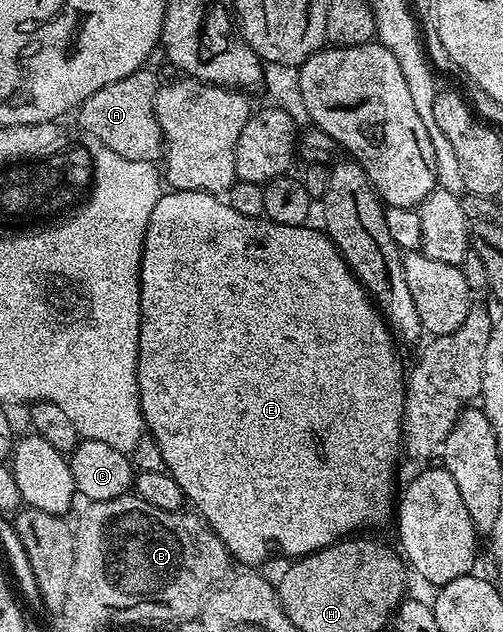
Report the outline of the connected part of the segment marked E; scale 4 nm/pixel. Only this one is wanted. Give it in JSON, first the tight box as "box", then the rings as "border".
{"box":[138,191,406,567],"border":[[[168,191],[168,192],[165,192],[165,193],[164,193],[164,194],[163,194],[163,195],[161,195],[161,197],[160,197],[160,198],[159,198],[159,199],[158,199],[158,203],[157,203],[157,204],[156,204],[156,206],[155,206],[155,207],[154,207],[154,211],[153,211],[153,212],[152,212],[152,214],[151,214],[151,215],[150,215],[150,223],[149,223],[149,224],[148,224],[148,226],[147,226],[147,227],[146,227],[146,235],[145,235],[145,236],[144,236],[144,254],[143,254],[143,255],[142,255],[142,263],[141,263],[141,264],[140,264],[140,346],[139,346],[139,347],[138,347],[138,391],[139,391],[139,392],[140,392],[140,410],[141,410],[141,411],[142,411],[142,415],[143,415],[143,416],[144,416],[144,424],[145,424],[145,426],[146,426],[146,429],[147,429],[147,432],[148,432],[148,433],[149,433],[149,434],[150,434],[150,435],[151,435],[151,437],[152,437],[152,438],[153,438],[153,439],[155,439],[155,441],[156,441],[156,442],[157,442],[157,443],[158,443],[158,447],[159,447],[159,448],[160,448],[160,450],[161,450],[161,451],[162,451],[162,457],[163,457],[163,459],[164,459],[164,466],[165,466],[165,468],[166,468],[166,471],[167,471],[167,473],[169,473],[169,474],[170,474],[170,475],[171,475],[171,477],[172,477],[172,478],[174,478],[174,480],[176,480],[176,482],[177,482],[177,483],[178,483],[178,487],[182,487],[182,491],[183,491],[183,492],[184,492],[184,495],[185,495],[185,498],[187,498],[187,500],[188,500],[188,501],[189,501],[189,502],[190,502],[190,505],[191,505],[191,508],[192,508],[192,509],[193,509],[193,510],[195,510],[195,512],[196,512],[196,513],[197,513],[197,514],[199,514],[199,516],[200,516],[200,517],[201,517],[201,518],[203,518],[203,520],[204,520],[204,521],[205,521],[205,522],[206,522],[206,524],[207,524],[207,526],[208,526],[208,528],[209,528],[209,529],[211,529],[211,530],[212,530],[212,532],[213,532],[213,533],[215,533],[215,534],[216,534],[216,537],[217,537],[217,538],[218,538],[218,540],[219,540],[219,541],[221,541],[221,542],[222,542],[222,543],[223,543],[223,545],[225,545],[225,546],[226,546],[226,548],[228,548],[228,555],[229,555],[229,558],[231,558],[231,560],[232,560],[232,561],[233,561],[233,562],[236,562],[236,561],[241,561],[241,563],[242,563],[242,564],[244,564],[244,567],[260,567],[260,566],[256,566],[256,565],[260,565],[260,564],[262,564],[262,563],[263,563],[263,561],[268,561],[268,560],[270,560],[270,559],[271,559],[271,557],[288,557],[288,558],[287,558],[287,559],[299,559],[299,558],[302,558],[302,557],[306,557],[306,556],[308,556],[308,554],[310,554],[310,553],[317,553],[317,552],[318,552],[318,551],[319,551],[319,549],[325,549],[325,547],[327,547],[327,545],[335,545],[335,544],[336,544],[336,542],[337,542],[337,541],[339,541],[339,540],[341,540],[341,539],[344,539],[344,538],[347,538],[347,537],[348,537],[348,536],[349,536],[349,535],[352,535],[352,534],[355,534],[355,533],[352,533],[352,532],[354,532],[354,531],[355,531],[355,529],[364,529],[364,528],[366,528],[366,527],[367,527],[367,525],[376,525],[376,524],[378,524],[378,523],[379,523],[379,521],[384,521],[384,520],[386,520],[386,519],[387,519],[387,517],[388,517],[388,512],[390,512],[390,511],[391,511],[391,509],[392,509],[392,512],[393,512],[393,509],[394,509],[394,495],[393,495],[393,499],[392,499],[392,472],[394,472],[394,471],[395,471],[395,469],[396,469],[396,460],[398,460],[398,459],[399,459],[399,457],[402,457],[402,430],[403,430],[403,428],[404,428],[404,390],[405,390],[405,388],[406,388],[406,373],[405,373],[405,370],[403,370],[403,371],[402,371],[402,370],[400,370],[400,361],[399,361],[399,359],[398,359],[398,358],[396,358],[396,349],[395,349],[395,347],[394,347],[394,346],[392,346],[392,341],[393,341],[393,342],[394,342],[394,337],[393,337],[393,334],[392,334],[392,333],[391,333],[391,332],[390,332],[390,330],[389,330],[389,328],[388,328],[388,322],[387,322],[387,321],[385,321],[385,320],[384,320],[384,318],[383,318],[383,316],[382,316],[382,314],[381,314],[381,312],[380,312],[380,310],[379,310],[379,308],[377,308],[377,306],[376,306],[376,305],[375,305],[375,304],[374,304],[374,302],[373,302],[373,300],[372,300],[372,298],[371,298],[371,297],[369,297],[369,295],[368,295],[368,291],[367,291],[367,289],[365,289],[365,288],[364,288],[364,286],[363,286],[363,285],[361,285],[361,283],[360,283],[360,280],[358,280],[358,278],[357,278],[357,277],[355,277],[355,276],[354,276],[354,274],[353,274],[353,273],[352,273],[352,272],[351,272],[351,271],[350,271],[350,267],[349,267],[349,266],[348,266],[348,264],[346,264],[346,262],[345,262],[345,261],[344,261],[344,260],[343,260],[343,259],[342,259],[342,255],[341,255],[341,254],[340,254],[340,253],[339,253],[339,252],[338,252],[338,250],[337,250],[337,249],[336,249],[336,244],[334,244],[334,242],[332,242],[332,240],[330,240],[330,239],[329,239],[329,238],[328,238],[328,234],[327,234],[327,233],[325,233],[325,232],[323,232],[323,231],[321,231],[321,230],[320,230],[320,229],[319,229],[319,228],[316,228],[316,229],[317,229],[317,230],[316,230],[316,229],[308,229],[308,228],[309,228],[309,226],[308,226],[308,225],[307,225],[307,224],[302,224],[302,225],[273,225],[273,224],[271,224],[271,223],[254,223],[254,221],[253,221],[253,218],[250,218],[250,217],[243,217],[243,216],[242,216],[242,215],[238,215],[238,211],[234,211],[234,210],[233,210],[233,209],[231,209],[231,207],[229,207],[229,205],[228,205],[228,202],[227,202],[227,200],[224,200],[224,199],[221,199],[221,198],[220,198],[220,197],[219,197],[219,196],[217,196],[217,194],[214,194],[214,193],[190,193],[190,192],[187,192],[187,191]]]}

